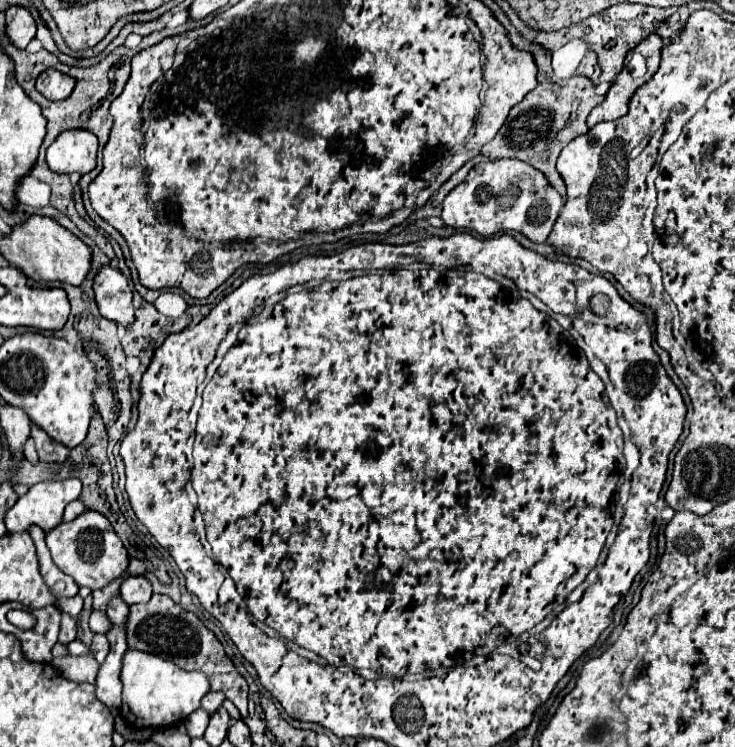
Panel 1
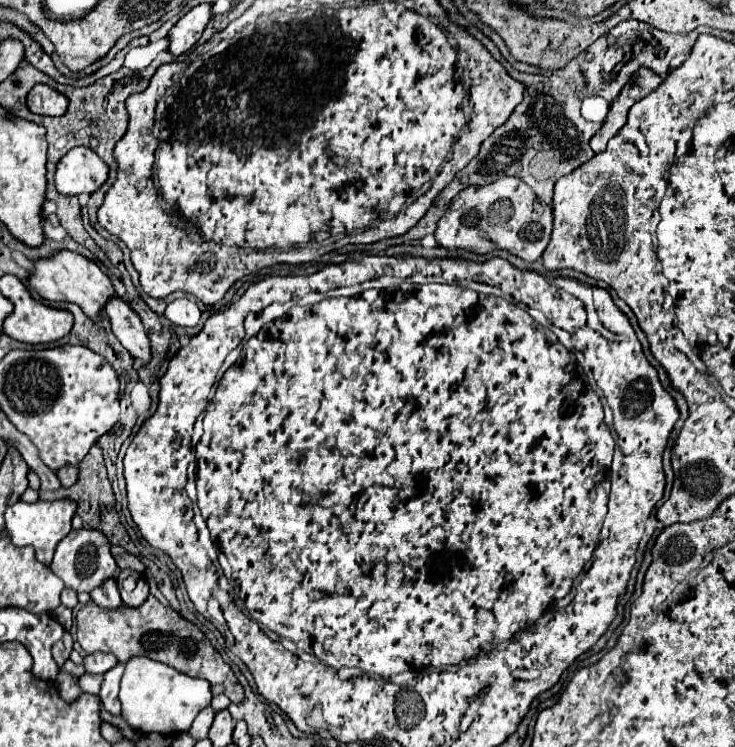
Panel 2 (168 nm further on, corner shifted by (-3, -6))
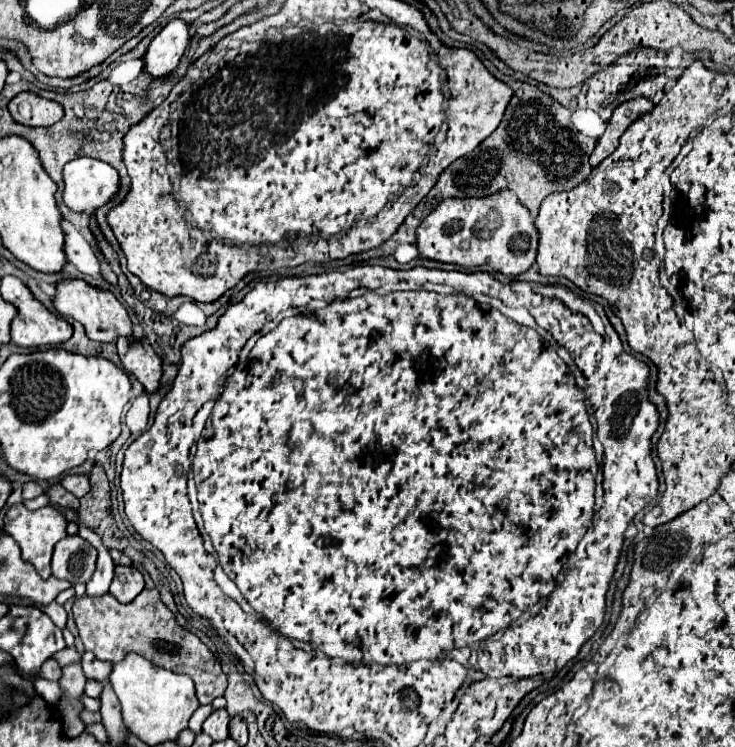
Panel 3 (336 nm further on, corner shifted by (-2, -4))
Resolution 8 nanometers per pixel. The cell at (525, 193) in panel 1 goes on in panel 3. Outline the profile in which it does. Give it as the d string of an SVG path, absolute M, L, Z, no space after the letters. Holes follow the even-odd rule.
M498 190L482 198L446 198L416 230L418 254L422 258L450 262L464 268L490 264L494 272L518 276L526 272L538 250L538 228L526 206L512 190Z

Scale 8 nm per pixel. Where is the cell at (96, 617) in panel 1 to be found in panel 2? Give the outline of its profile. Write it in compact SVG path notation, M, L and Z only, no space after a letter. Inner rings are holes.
M149 596L139 608L121 604L115 610L107 610L87 602L77 612L77 642L87 654L111 652L123 664L133 656L147 656L187 676L205 678L211 684L211 694L225 694L231 702L243 700L243 688L231 666L223 662L221 654L209 644L205 634L195 624L183 620L171 606L161 604L155 596Z

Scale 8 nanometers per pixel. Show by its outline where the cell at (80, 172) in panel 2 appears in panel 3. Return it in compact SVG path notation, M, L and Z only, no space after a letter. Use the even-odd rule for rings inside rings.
M74 158L64 166L64 204L74 212L92 214L118 190L118 172L96 158Z

